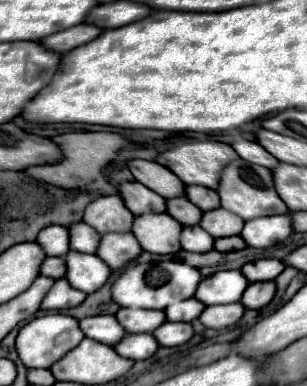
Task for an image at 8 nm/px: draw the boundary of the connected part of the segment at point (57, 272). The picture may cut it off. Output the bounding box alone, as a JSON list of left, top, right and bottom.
[40,257,66,279]

